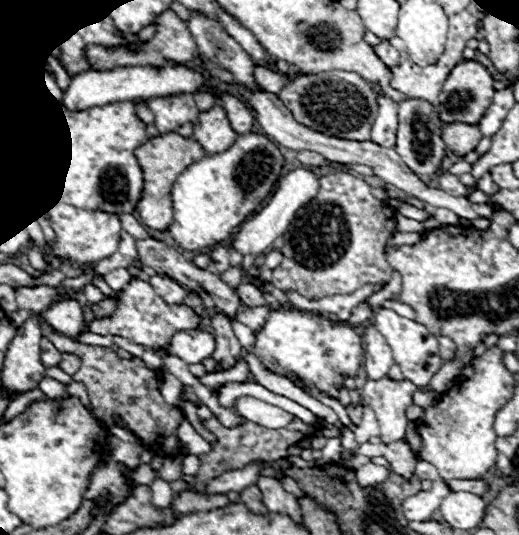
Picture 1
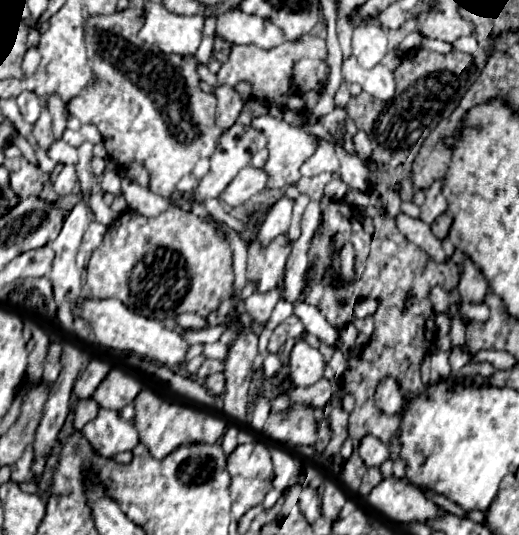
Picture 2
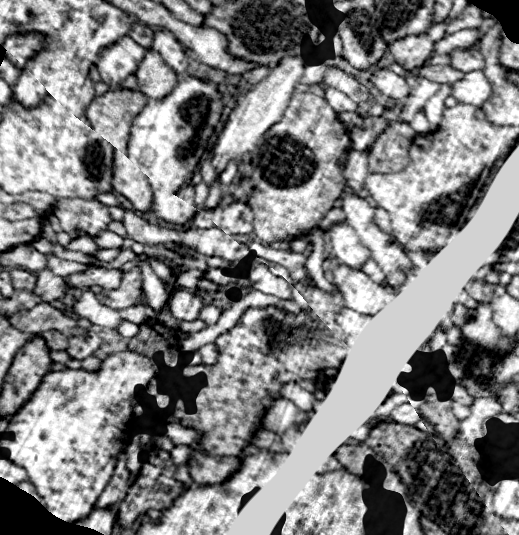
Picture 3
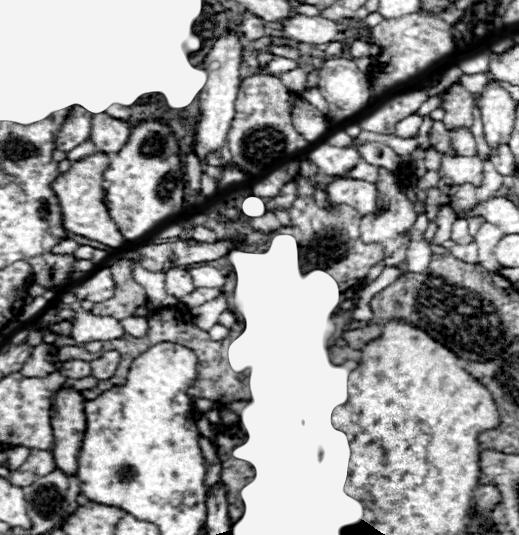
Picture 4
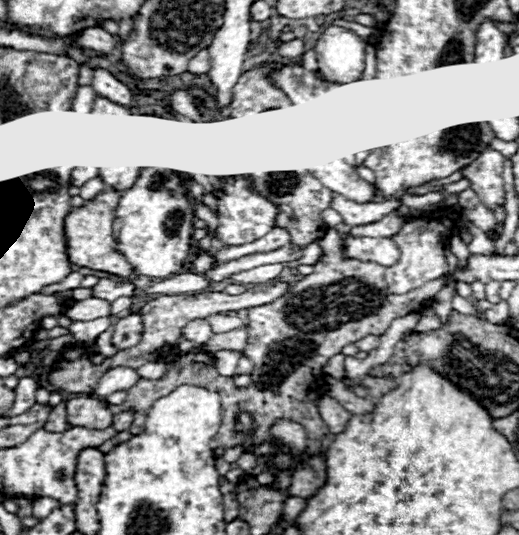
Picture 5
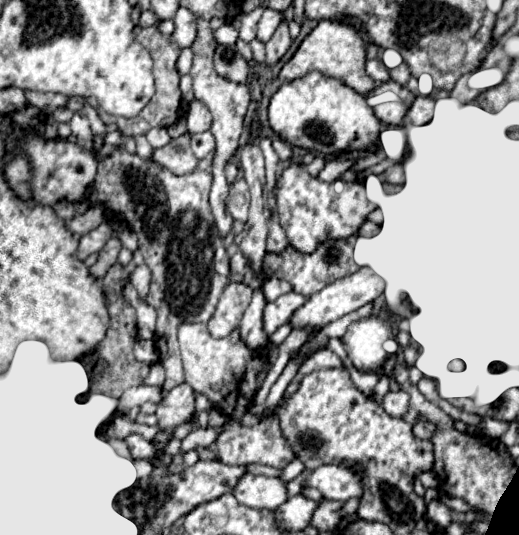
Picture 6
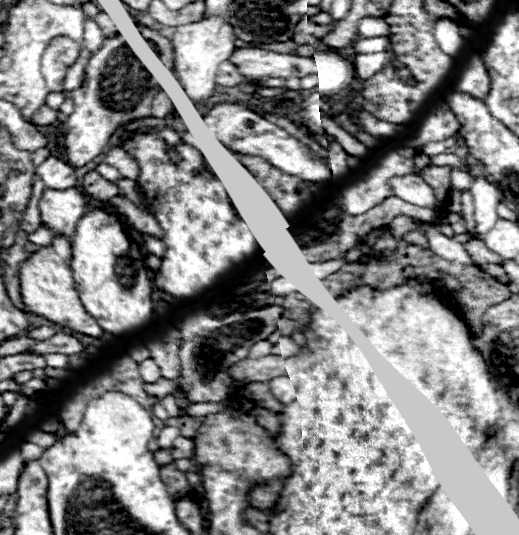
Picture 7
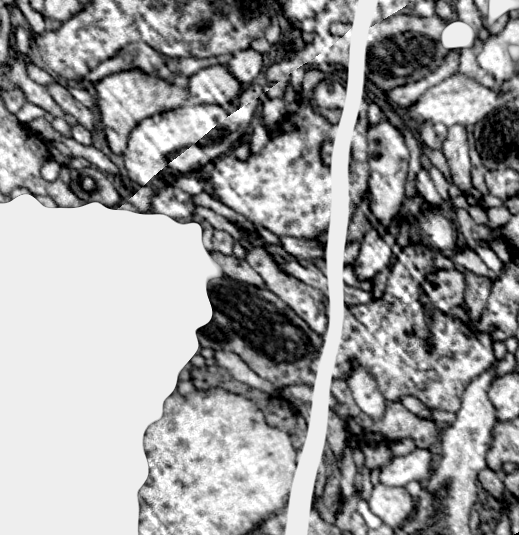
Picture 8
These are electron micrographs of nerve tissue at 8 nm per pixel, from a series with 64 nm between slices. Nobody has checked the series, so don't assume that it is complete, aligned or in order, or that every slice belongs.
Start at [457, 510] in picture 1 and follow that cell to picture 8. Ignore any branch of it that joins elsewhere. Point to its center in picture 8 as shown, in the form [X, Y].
[393, 506]

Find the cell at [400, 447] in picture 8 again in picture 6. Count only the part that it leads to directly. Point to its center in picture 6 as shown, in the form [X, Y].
[205, 437]

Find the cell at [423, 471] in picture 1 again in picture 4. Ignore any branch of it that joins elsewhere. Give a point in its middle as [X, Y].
[461, 236]

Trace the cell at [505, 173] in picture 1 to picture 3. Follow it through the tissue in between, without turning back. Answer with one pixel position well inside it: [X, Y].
[445, 74]

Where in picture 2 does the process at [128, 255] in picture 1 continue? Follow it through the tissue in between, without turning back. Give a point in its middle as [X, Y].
[287, 474]

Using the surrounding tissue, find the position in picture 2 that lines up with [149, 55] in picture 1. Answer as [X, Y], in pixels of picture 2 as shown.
[60, 483]

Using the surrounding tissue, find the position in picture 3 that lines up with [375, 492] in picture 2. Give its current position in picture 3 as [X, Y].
[46, 345]

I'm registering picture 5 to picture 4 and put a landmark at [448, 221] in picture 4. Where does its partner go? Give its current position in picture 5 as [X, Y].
[476, 281]

